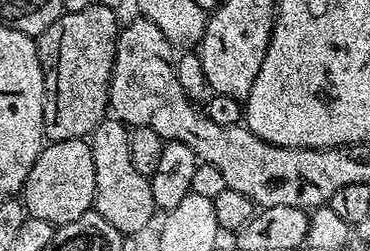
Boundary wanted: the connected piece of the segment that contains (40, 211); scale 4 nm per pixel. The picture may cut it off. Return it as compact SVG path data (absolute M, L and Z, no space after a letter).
M85 139L55 140L43 147L22 187L20 199L27 213L56 226L76 222L91 211L96 194L96 166L92 162L92 150Z

